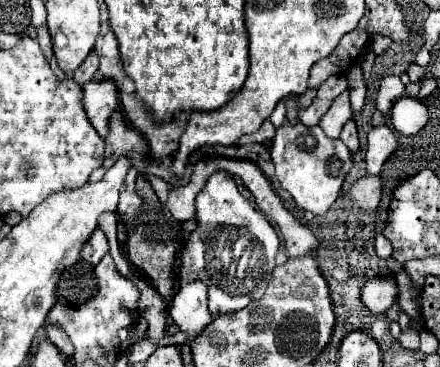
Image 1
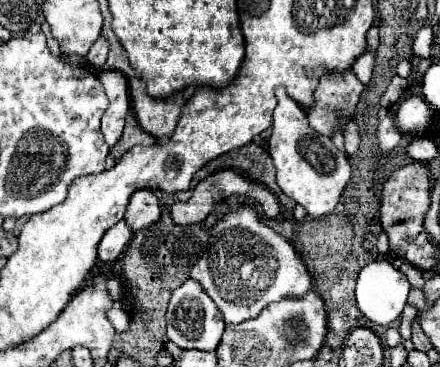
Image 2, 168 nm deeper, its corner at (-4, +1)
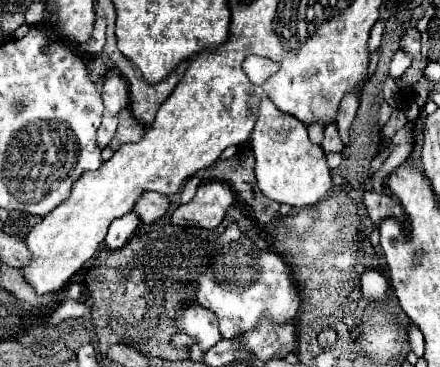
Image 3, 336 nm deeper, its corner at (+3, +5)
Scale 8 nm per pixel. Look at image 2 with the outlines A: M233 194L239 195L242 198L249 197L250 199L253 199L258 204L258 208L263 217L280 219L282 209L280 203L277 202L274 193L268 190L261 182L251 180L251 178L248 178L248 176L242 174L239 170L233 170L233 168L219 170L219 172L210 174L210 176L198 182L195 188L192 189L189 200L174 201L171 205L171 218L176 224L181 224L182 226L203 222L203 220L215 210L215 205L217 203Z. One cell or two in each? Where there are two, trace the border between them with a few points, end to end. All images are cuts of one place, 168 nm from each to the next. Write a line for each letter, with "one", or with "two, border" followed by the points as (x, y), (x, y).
A: one

